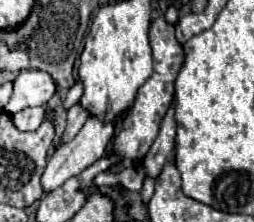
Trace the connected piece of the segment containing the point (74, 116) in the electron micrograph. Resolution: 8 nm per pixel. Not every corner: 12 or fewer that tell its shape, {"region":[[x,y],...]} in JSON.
{"region":[[80,102],[68,110],[62,142],[72,140],[88,118]]}

